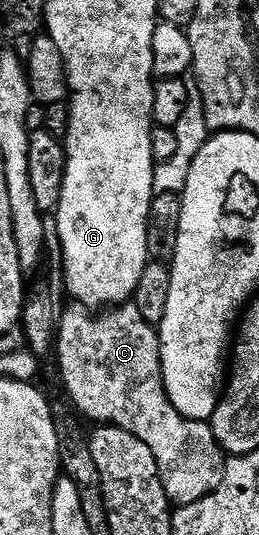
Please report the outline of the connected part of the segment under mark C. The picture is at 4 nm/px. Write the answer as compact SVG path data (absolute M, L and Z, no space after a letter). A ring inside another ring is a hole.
M77 304L67 305L62 311L56 339L56 358L58 354L58 370L66 385L65 397L83 419L91 418L94 424L119 426L121 430L135 434L141 442L148 444L152 456L156 456L164 492L175 507L203 502L213 490L220 488L226 471L227 455L218 445L209 422L193 422L170 403L162 379L162 345L157 329L140 316L133 304L103 313L106 314L103 318L93 318L90 314L93 313Z

